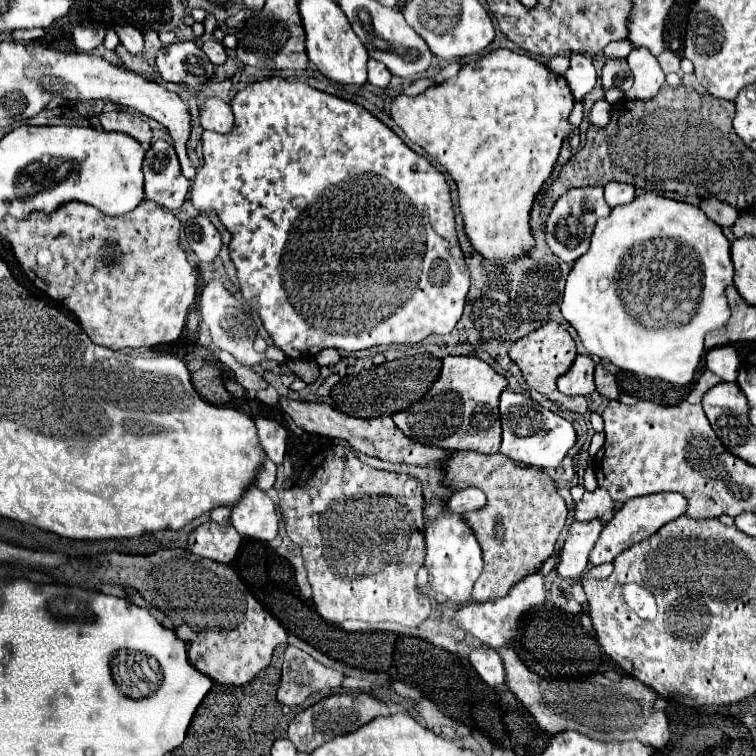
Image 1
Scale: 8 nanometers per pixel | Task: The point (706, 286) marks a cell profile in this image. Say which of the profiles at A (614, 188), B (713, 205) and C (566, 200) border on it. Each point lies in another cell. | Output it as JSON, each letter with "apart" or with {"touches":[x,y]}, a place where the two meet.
{"A":{"touches":[623,203]},"B":{"touches":[709,217]},"C":{"touches":[591,235]}}

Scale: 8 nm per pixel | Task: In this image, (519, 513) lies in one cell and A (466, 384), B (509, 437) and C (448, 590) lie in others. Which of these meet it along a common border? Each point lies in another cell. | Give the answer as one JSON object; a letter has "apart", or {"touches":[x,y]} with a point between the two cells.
{"A":{"touches":[475,451]},"B":{"touches":[520,462]},"C":{"touches":[478,545]}}

